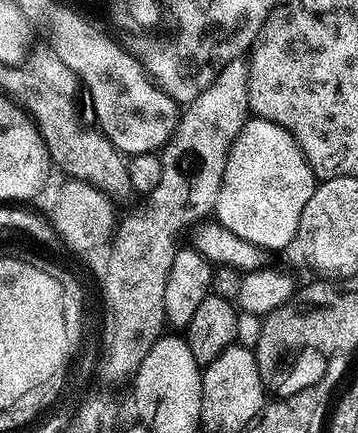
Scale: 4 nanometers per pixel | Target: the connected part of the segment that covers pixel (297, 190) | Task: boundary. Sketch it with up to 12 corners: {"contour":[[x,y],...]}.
{"contour":[[278,123],[228,152],[215,220],[259,249],[295,242],[318,179]]}

